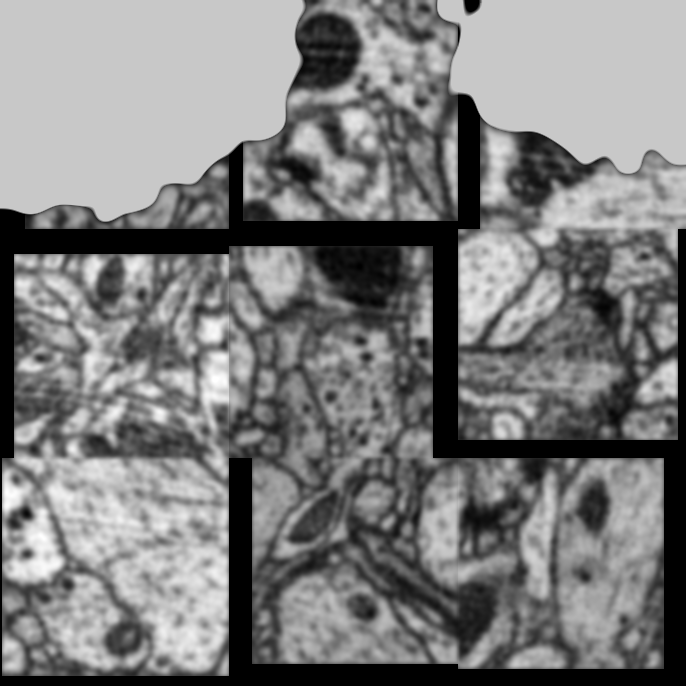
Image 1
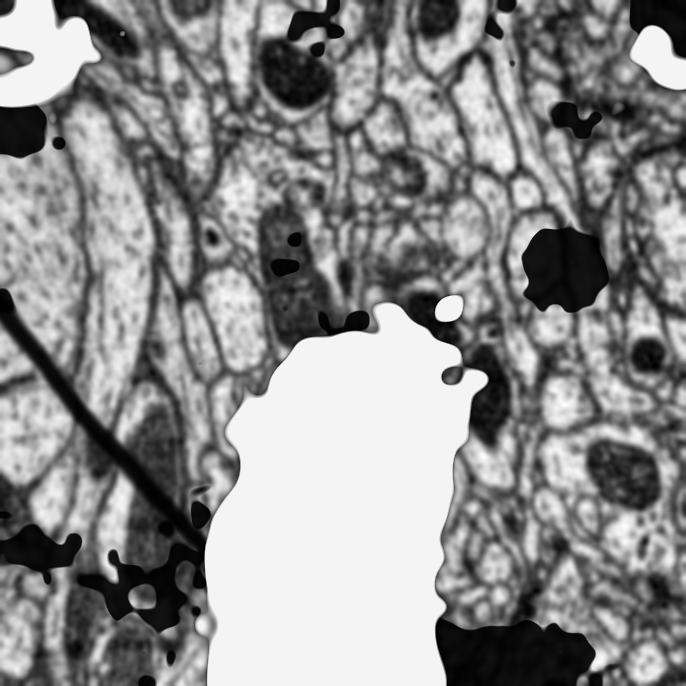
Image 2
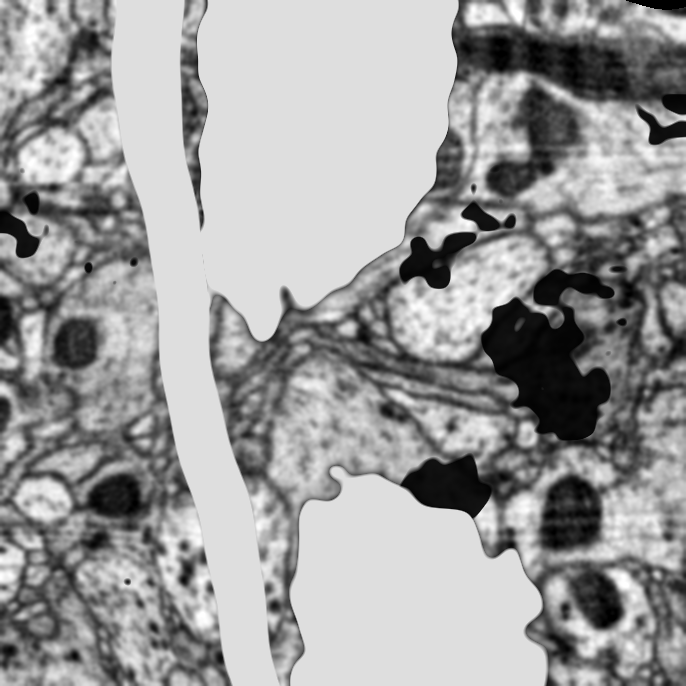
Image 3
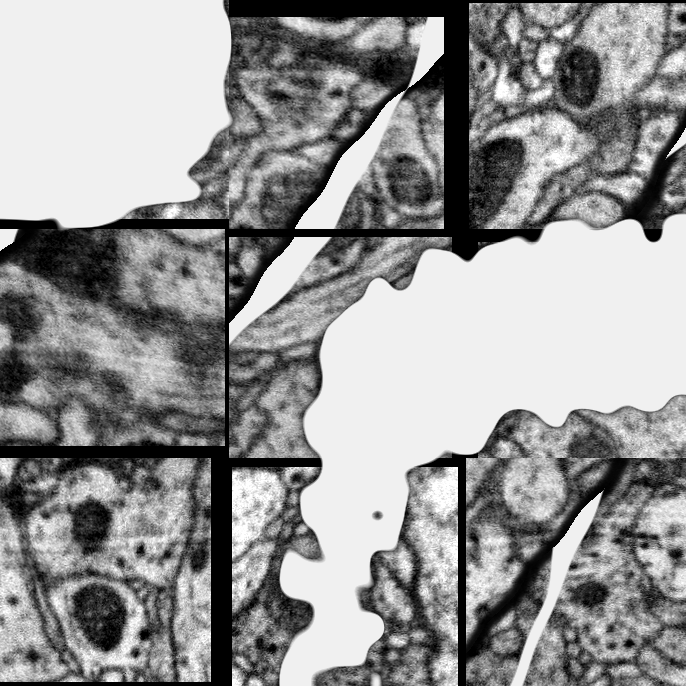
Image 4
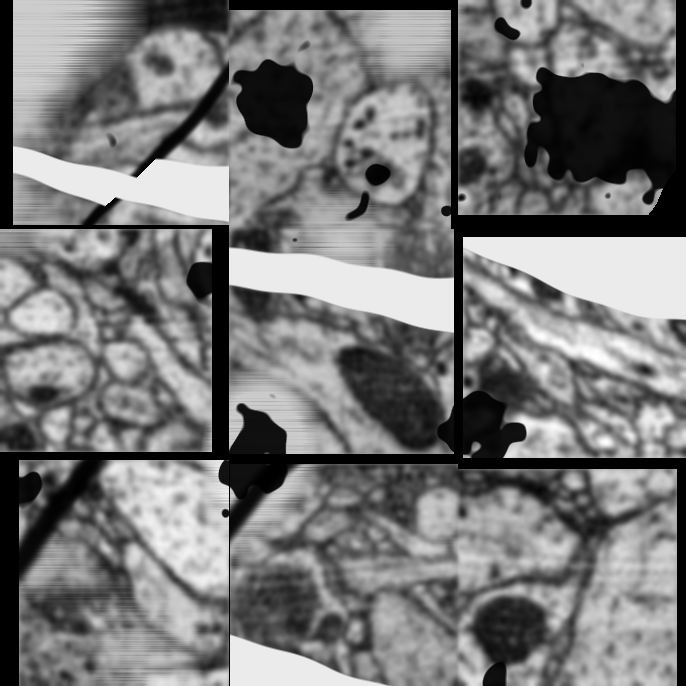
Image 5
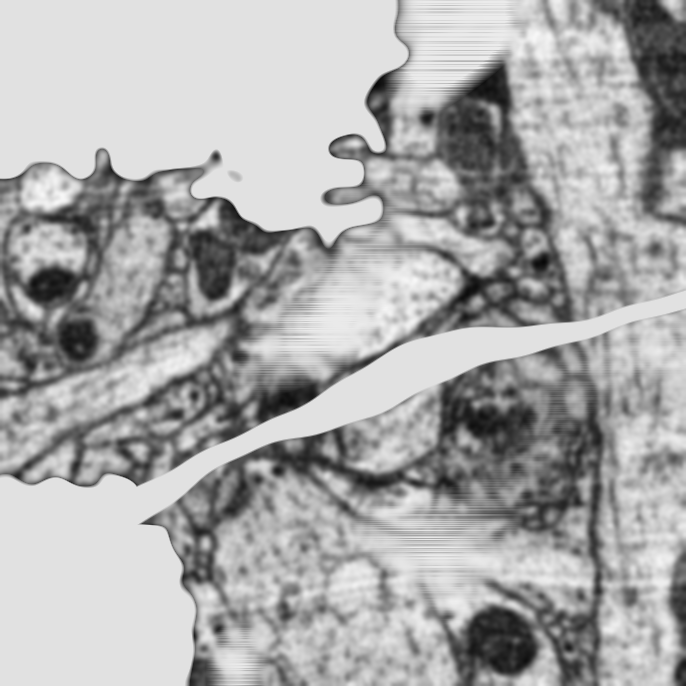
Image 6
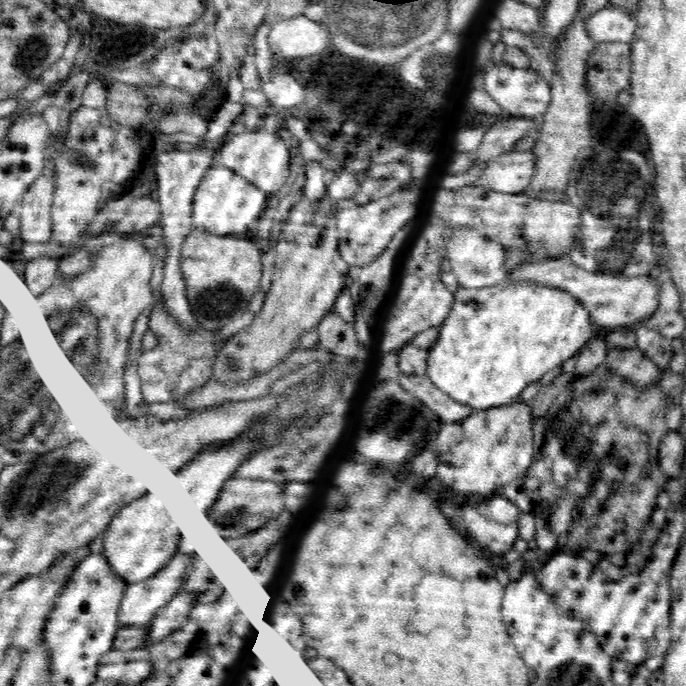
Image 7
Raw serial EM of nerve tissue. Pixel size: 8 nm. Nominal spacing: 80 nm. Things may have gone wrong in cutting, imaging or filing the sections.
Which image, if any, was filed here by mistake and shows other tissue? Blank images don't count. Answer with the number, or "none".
2

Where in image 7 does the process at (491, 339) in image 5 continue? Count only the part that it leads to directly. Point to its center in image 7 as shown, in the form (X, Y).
(420, 388)

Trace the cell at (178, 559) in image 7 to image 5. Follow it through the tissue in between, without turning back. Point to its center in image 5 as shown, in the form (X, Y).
(530, 65)

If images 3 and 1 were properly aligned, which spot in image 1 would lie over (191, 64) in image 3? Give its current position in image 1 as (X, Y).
(34, 307)

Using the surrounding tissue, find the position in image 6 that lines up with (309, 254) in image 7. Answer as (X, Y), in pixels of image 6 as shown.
(141, 225)

